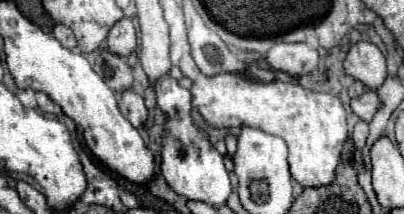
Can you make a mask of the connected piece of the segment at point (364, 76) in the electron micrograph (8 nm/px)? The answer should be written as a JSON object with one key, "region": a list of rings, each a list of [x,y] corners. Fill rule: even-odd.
{"region":[[[358,41],[356,45],[350,47],[344,59],[344,71],[352,79],[376,91],[386,79],[386,59],[376,45]]]}

